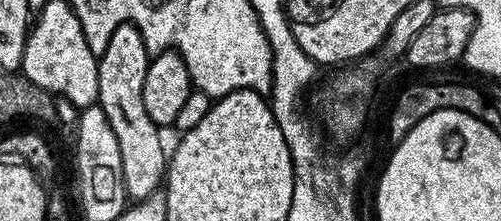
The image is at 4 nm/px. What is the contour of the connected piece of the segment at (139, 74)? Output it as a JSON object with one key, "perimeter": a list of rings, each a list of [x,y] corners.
{"perimeter":[[[130,23],[120,24],[110,34],[106,50],[96,61],[98,66],[98,106],[110,118],[114,126],[114,138],[118,138],[118,150],[122,150],[124,194],[129,201],[145,200],[161,191],[166,180],[166,148],[160,137],[161,129],[146,114],[142,103],[142,86],[146,86],[146,70],[150,53],[142,34]]]}

